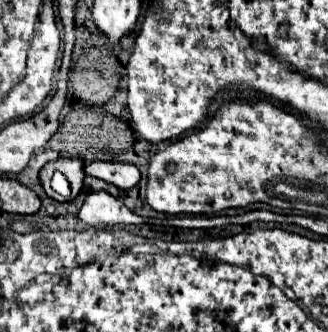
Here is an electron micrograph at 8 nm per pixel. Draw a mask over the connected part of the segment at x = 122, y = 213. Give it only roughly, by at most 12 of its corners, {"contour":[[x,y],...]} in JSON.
{"contour":[[104,190],[88,194],[78,220],[94,228],[144,224],[120,198]]}

